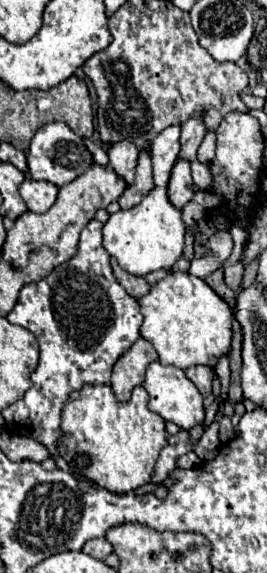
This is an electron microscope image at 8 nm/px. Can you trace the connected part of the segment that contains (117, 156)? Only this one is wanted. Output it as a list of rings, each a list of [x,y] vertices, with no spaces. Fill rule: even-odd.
[[[118,142],[108,148],[108,166],[126,182],[126,186],[132,184],[136,162],[138,162],[138,150],[132,142]]]

